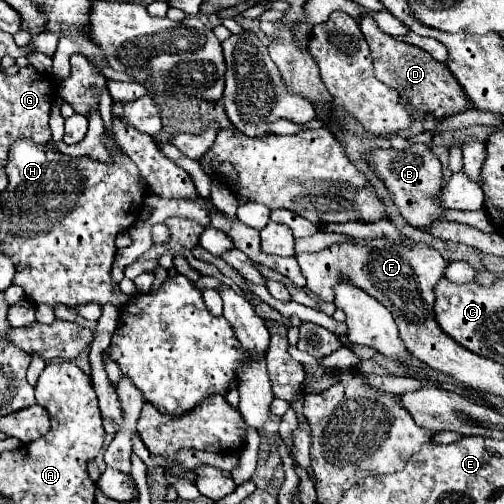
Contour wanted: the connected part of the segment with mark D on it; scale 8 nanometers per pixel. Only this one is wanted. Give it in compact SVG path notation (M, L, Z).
M362 17L358 23L370 45L376 77L388 87L396 89L404 103L412 105L412 109L416 111L432 115L434 119L452 117L452 115L472 109L472 105L468 103L468 95L460 91L460 83L456 83L456 77L452 75L452 71L448 71L444 63L438 63L436 59L432 59L432 55L428 55L426 51L414 45L398 43L394 37L382 33L370 17Z

